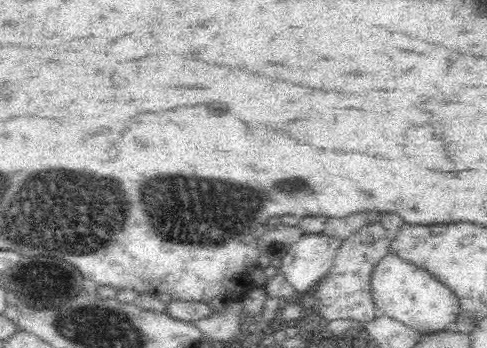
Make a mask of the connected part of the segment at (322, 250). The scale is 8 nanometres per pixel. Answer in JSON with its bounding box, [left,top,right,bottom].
[279,233,334,298]

